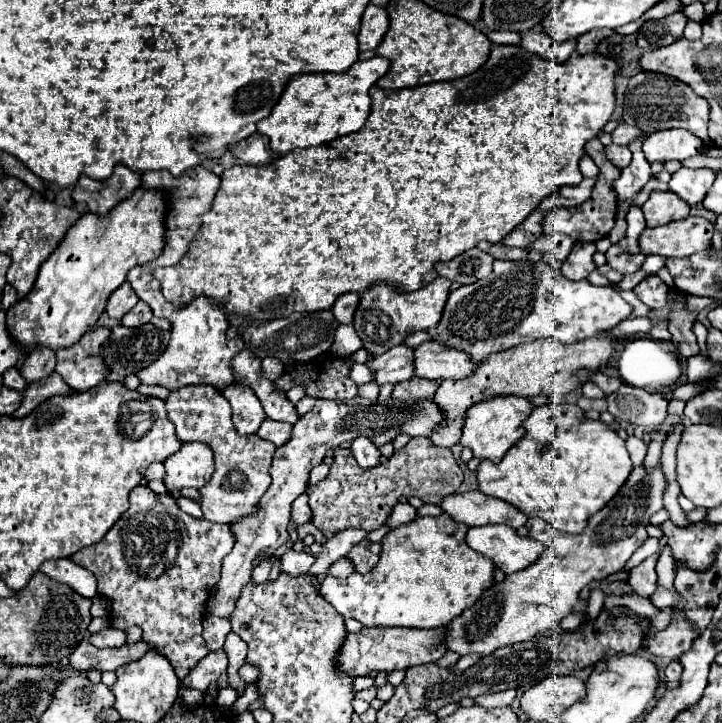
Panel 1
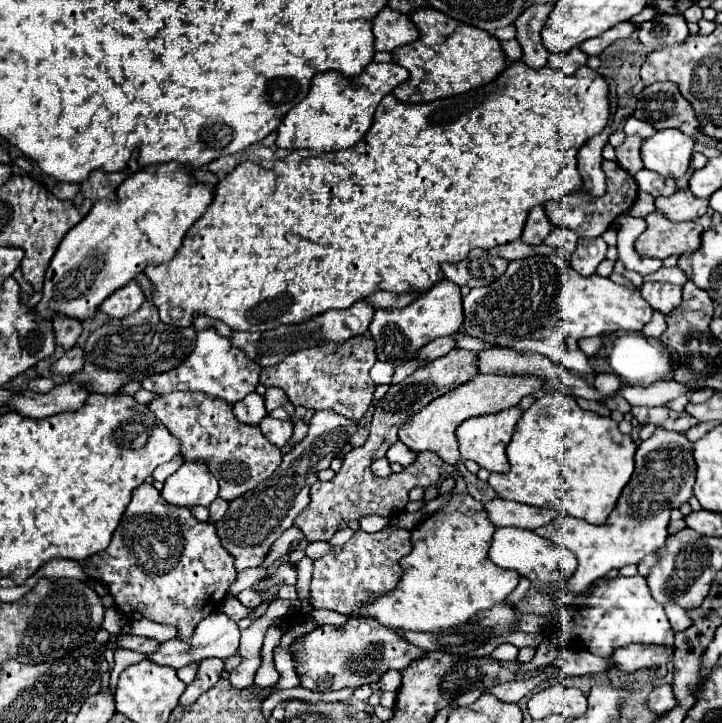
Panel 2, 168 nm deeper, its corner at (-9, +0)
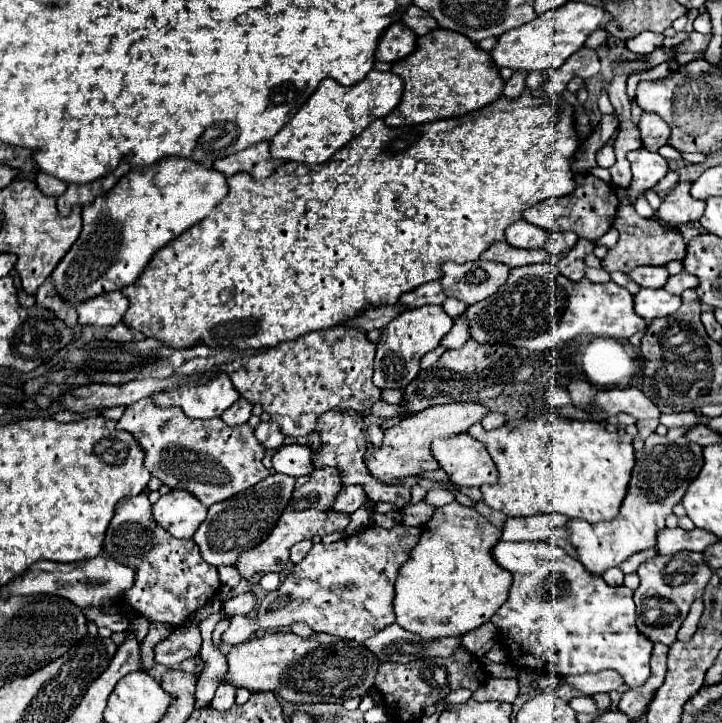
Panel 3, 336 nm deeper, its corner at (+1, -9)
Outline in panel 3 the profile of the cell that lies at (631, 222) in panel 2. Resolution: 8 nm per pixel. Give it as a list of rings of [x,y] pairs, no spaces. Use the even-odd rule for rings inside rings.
[[[639,266],[639,268],[633,268],[627,276],[629,276],[633,282],[637,282],[641,288],[663,288],[669,274],[667,274],[665,268]]]

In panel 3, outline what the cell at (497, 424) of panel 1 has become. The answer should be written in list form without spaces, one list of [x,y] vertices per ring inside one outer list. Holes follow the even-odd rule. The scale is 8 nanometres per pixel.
[[[461,432],[451,438],[435,438],[431,450],[441,468],[451,474],[451,482],[455,486],[495,484],[499,478],[487,446],[469,432]]]

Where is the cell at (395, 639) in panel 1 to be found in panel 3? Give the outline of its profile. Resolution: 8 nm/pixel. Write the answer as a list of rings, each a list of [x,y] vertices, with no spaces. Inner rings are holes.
[[[265,634],[263,638],[253,638],[241,646],[231,648],[227,654],[229,662],[229,674],[227,682],[233,682],[237,688],[249,688],[251,692],[269,690],[277,696],[281,696],[287,702],[343,702],[347,698],[361,698],[373,688],[375,672],[379,668],[377,656],[369,652],[367,646],[355,640],[345,638],[333,638],[331,634],[313,634],[309,638],[301,638],[295,634]]]

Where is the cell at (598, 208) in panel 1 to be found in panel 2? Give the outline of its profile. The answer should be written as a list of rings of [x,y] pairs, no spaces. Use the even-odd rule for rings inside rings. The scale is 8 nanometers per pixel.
[[[603,161],[603,171],[607,177],[607,191],[603,197],[591,197],[591,193],[583,193],[583,189],[577,189],[575,193],[567,193],[567,197],[561,197],[559,201],[545,201],[543,209],[549,221],[553,225],[575,231],[579,237],[599,237],[611,227],[615,217],[629,211],[639,193],[635,179],[613,161]]]

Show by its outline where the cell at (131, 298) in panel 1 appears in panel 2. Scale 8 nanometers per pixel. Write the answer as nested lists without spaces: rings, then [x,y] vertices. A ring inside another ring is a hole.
[[[129,281],[121,289],[117,289],[107,301],[103,301],[103,305],[99,309],[103,313],[107,313],[109,317],[123,319],[123,317],[135,313],[143,301],[145,301],[145,295],[143,295],[141,287],[137,285],[137,281]]]

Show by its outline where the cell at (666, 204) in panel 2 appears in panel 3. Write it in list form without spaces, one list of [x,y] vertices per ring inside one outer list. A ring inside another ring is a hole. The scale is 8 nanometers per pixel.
[[[681,182],[675,188],[671,188],[657,210],[657,218],[675,228],[681,228],[683,224],[689,222],[697,222],[705,210],[705,202],[691,198],[689,188],[691,188],[689,182]]]

